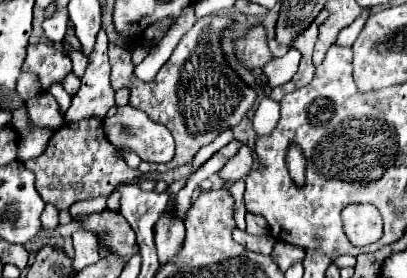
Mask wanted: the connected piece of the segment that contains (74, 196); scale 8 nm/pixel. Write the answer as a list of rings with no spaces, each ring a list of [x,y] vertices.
[[[88,118],[78,124],[62,124],[62,128],[54,130],[46,150],[38,158],[32,158],[24,164],[36,176],[36,190],[42,200],[54,204],[58,210],[68,210],[80,200],[110,196],[118,184],[134,182],[142,176],[138,170],[130,168],[118,156],[118,150],[106,140],[100,118]]]

